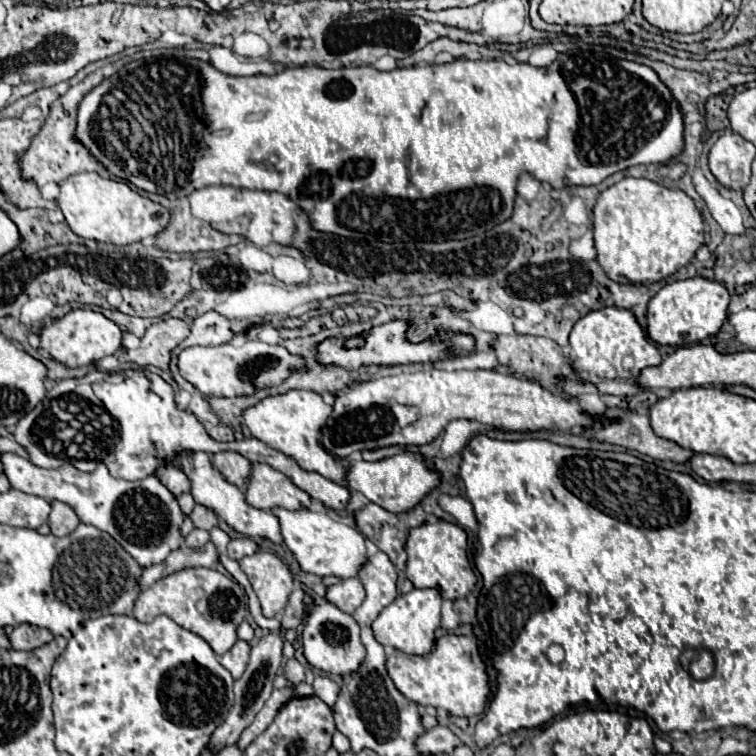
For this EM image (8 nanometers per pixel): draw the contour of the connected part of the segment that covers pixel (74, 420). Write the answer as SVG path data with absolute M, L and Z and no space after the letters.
M128 369L122 371L122 375L92 371L82 379L56 381L48 395L18 421L14 439L28 451L30 461L38 467L50 469L68 461L76 469L92 473L98 463L104 463L112 477L126 481L138 481L152 475L180 451L236 451L252 463L260 461L276 467L312 499L336 513L346 513L352 499L348 487L338 485L320 473L304 471L292 457L270 449L254 437L232 443L214 441L192 413L176 407L172 387L160 375L142 369Z

